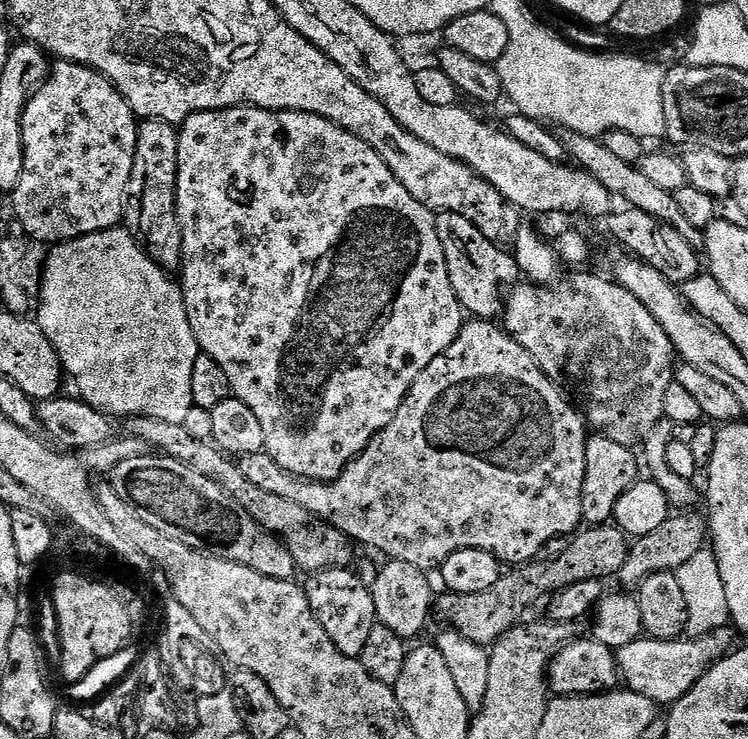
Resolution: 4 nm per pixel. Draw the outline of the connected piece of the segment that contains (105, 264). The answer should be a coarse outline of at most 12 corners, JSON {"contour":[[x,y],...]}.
{"contour":[[117,226],[57,244],[38,323],[109,417],[184,424],[179,283]]}

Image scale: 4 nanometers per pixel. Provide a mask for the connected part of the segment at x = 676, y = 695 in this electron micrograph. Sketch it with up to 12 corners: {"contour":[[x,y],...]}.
{"contour":[[727,631],[641,638],[615,651],[627,691],[687,696],[729,651]]}

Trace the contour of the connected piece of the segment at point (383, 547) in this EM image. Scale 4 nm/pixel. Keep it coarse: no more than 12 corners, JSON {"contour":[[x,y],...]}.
{"contour":[[472,318],[337,480],[254,486],[388,560],[535,561],[585,417]]}

